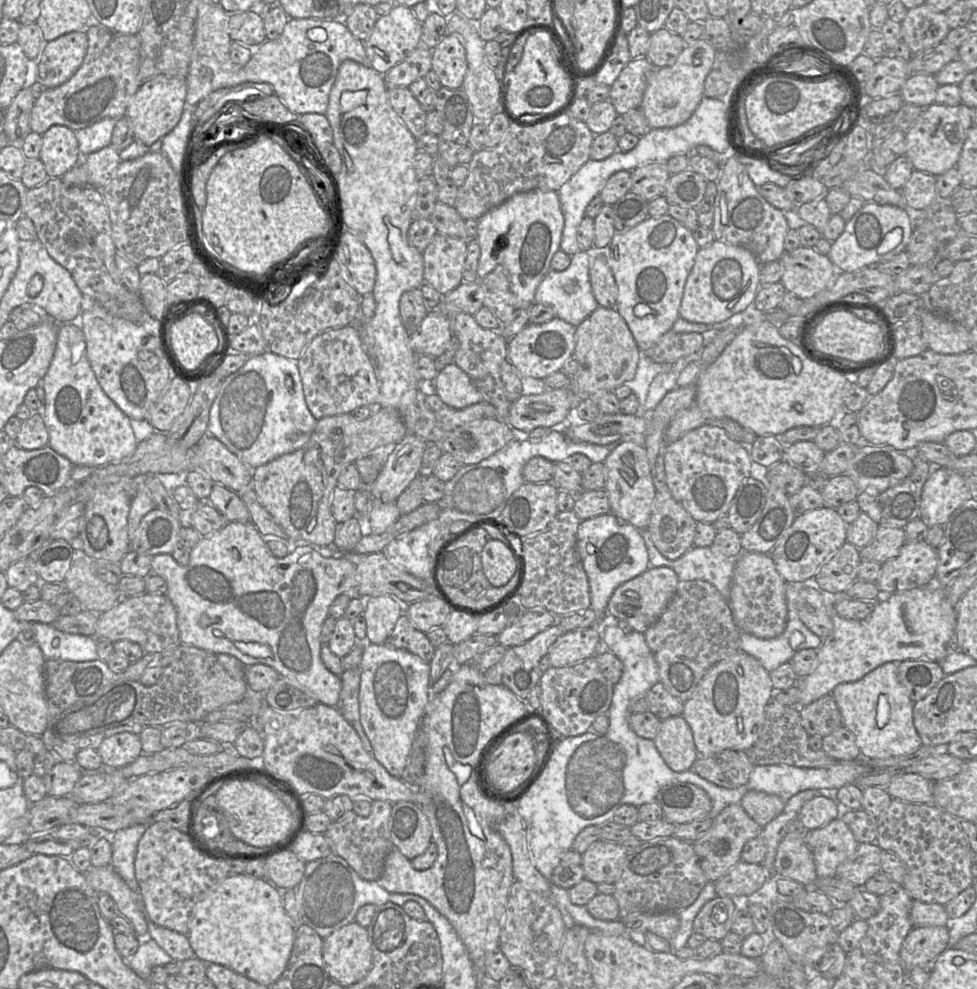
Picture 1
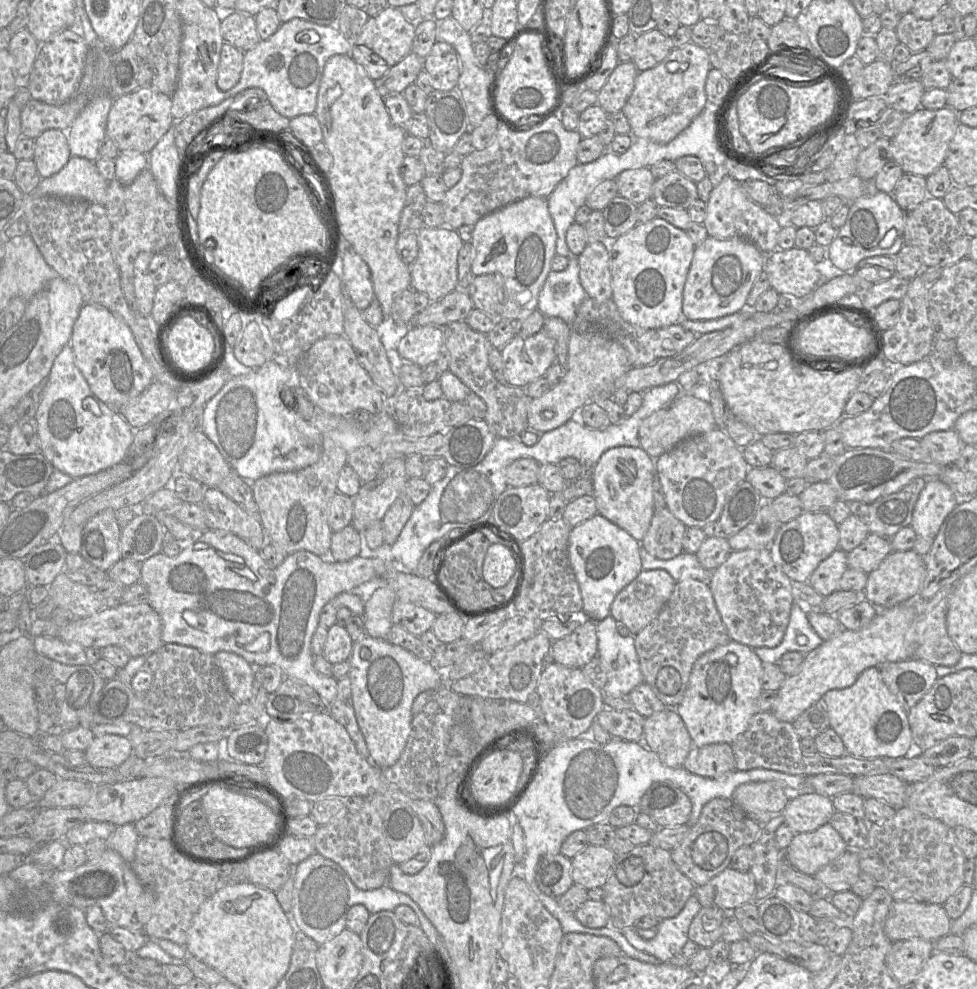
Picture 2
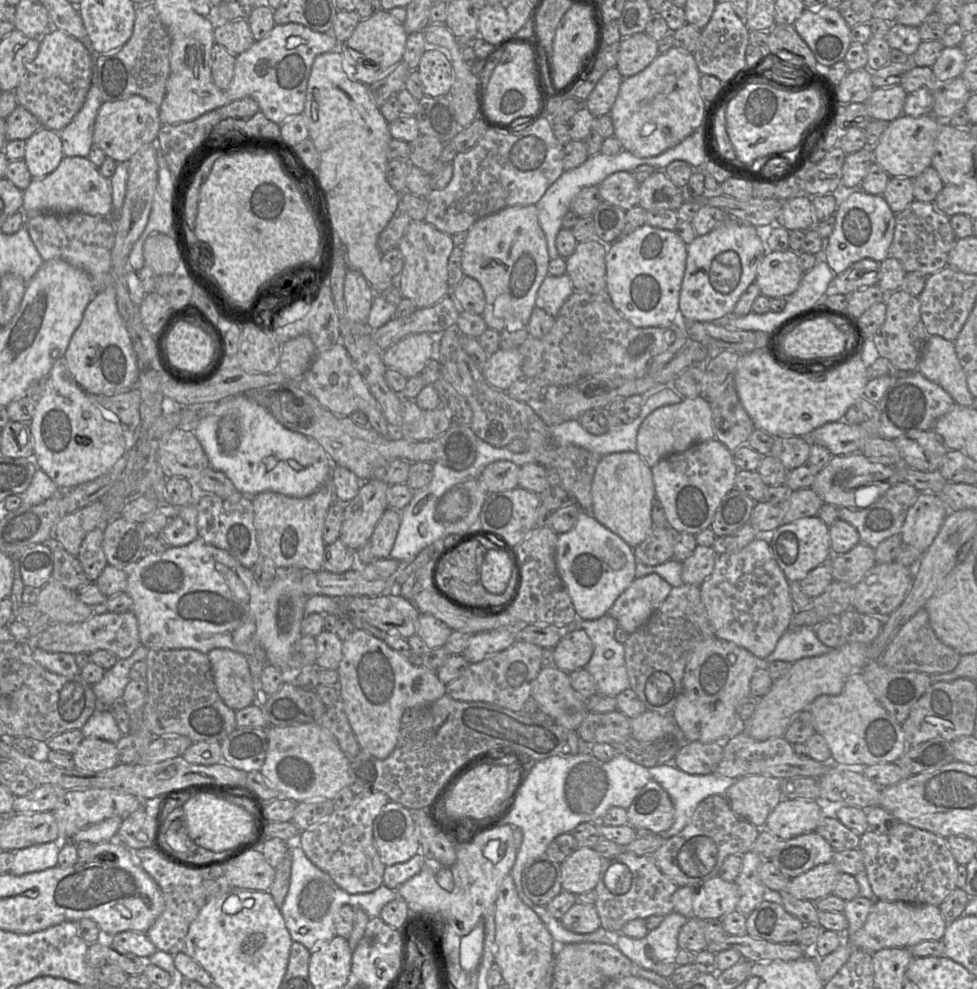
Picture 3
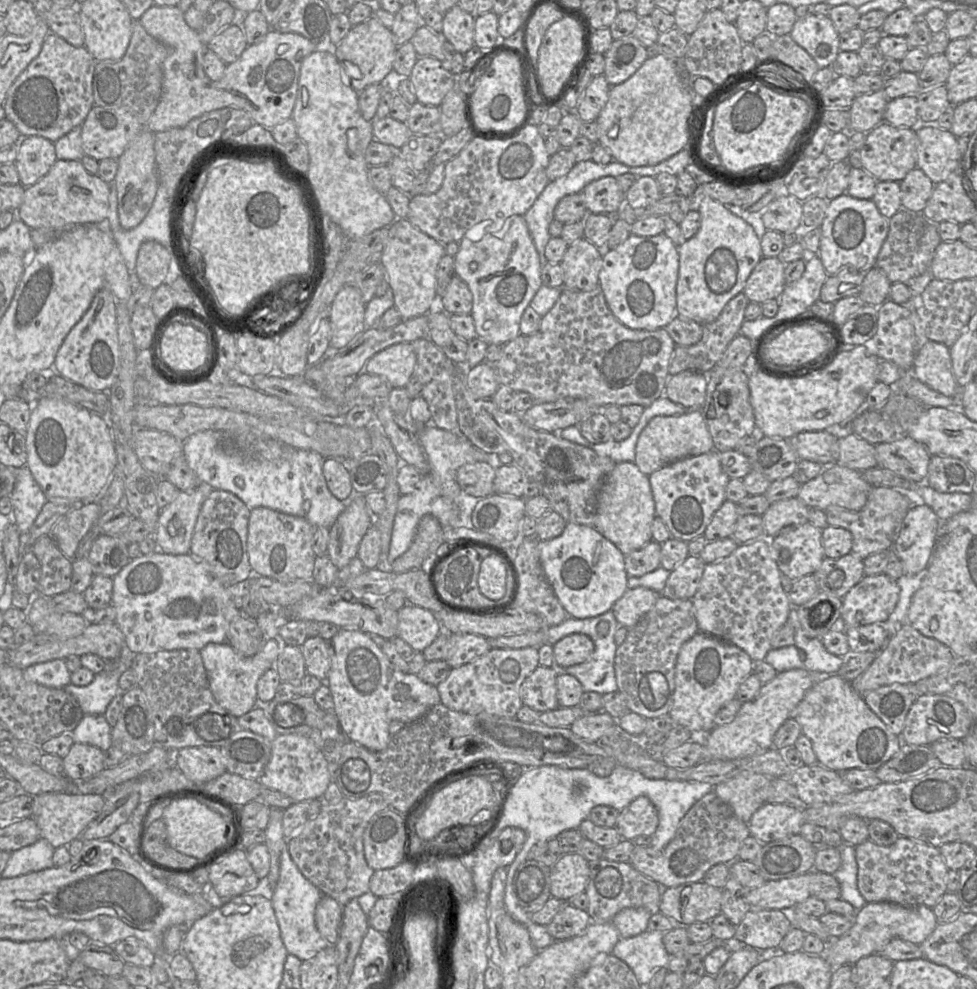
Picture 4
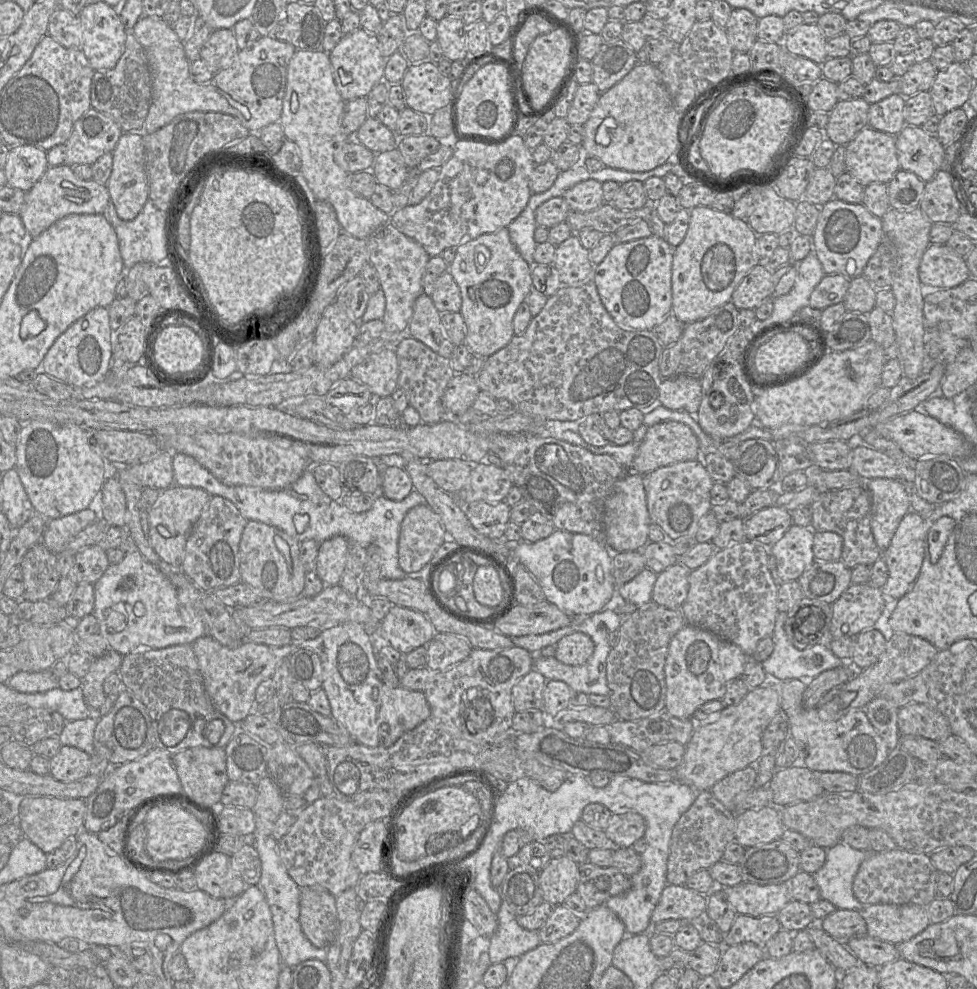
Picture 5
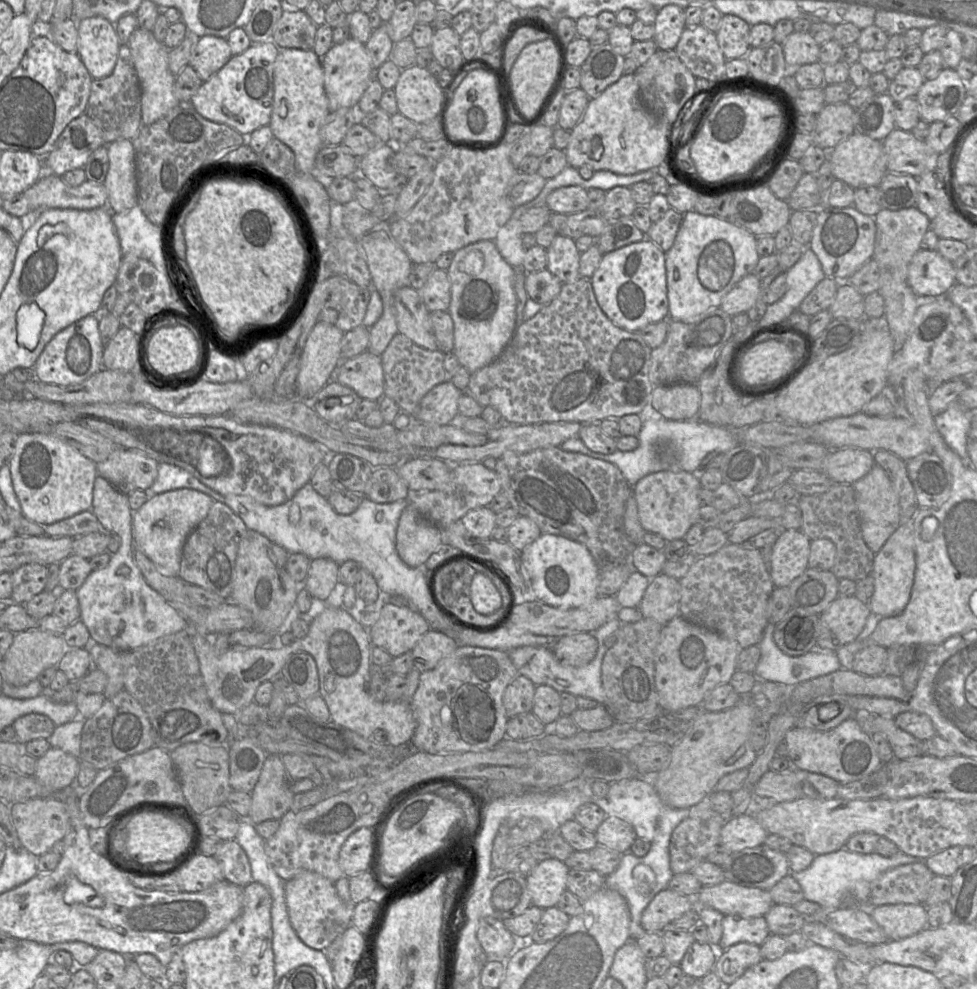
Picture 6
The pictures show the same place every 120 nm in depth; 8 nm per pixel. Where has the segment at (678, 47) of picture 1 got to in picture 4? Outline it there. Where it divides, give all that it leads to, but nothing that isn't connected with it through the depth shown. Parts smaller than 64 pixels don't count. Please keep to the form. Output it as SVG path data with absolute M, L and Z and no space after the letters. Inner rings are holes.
M633 35L613 40L603 55L603 75L610 86L627 80L648 58L646 47Z

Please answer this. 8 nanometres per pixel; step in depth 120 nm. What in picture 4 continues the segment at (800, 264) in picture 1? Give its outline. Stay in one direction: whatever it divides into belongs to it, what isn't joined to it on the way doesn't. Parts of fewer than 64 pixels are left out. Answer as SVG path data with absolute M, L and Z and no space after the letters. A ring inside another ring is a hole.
M762 257L743 289L749 301L763 303L770 299L779 299L786 286L785 266L778 257Z

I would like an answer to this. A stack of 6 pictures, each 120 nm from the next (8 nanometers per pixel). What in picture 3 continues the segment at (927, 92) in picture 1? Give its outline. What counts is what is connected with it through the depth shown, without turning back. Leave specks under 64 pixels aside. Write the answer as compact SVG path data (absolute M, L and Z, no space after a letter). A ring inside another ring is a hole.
M900 85L875 88L866 102L872 119L891 122L900 117L907 95Z

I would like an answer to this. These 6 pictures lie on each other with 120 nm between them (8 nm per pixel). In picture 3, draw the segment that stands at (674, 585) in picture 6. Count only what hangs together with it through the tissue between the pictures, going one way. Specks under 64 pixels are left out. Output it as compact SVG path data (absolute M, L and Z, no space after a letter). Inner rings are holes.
M697 545L692 555L682 563L683 583L701 586L713 572L717 557L712 546Z

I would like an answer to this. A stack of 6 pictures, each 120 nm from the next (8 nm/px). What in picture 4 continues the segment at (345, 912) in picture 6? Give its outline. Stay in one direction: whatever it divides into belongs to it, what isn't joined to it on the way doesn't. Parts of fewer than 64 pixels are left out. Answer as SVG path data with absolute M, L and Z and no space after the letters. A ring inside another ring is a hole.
M323 895L315 911L315 923L321 936L329 944L336 944L343 917L343 906L328 895Z

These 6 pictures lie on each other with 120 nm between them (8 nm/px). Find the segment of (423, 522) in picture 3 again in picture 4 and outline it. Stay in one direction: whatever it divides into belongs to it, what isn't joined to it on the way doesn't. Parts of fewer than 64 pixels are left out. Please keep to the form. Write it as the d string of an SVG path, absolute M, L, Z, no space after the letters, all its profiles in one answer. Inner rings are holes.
M427 425L418 435L418 440L429 463L429 471L423 475L412 493L401 495L398 500L387 557L388 567L409 549L416 535L419 521L427 514L436 517L443 529L472 527L472 512L482 498L471 496L461 489L456 480L456 473L460 466L468 463L487 462L497 469L503 465L498 454L487 453L476 447L460 431L454 433L439 429L434 425Z

